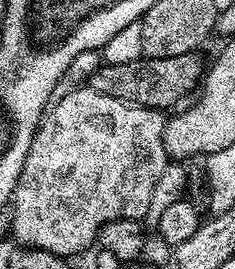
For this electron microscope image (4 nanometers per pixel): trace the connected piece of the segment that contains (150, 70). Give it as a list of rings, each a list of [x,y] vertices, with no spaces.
[[[199,52],[171,55],[170,58],[154,58],[141,55],[130,63],[104,63],[87,81],[87,88],[98,91],[98,95],[110,95],[110,99],[122,99],[129,105],[141,105],[147,109],[168,111],[171,105],[179,106],[184,96],[197,88],[206,61]]]

